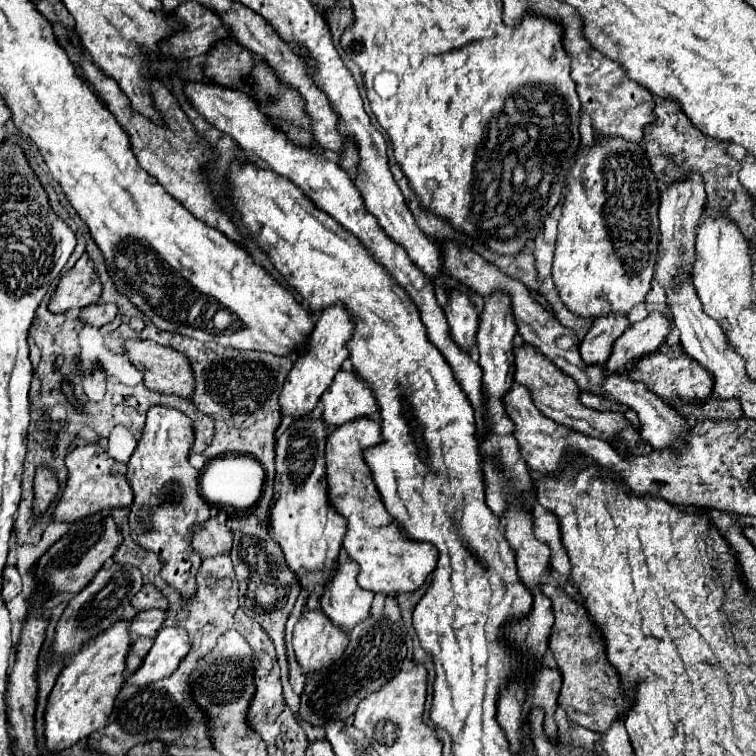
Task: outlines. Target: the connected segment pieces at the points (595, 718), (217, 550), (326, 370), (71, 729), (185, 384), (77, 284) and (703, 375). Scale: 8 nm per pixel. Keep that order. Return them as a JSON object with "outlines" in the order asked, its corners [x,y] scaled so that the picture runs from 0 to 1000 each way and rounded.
{"outlines":[[[[763,795],[761,803],[731,803],[731,811],[734,824],[726,840],[726,858],[731,861],[734,874],[745,888],[739,933],[750,940],[758,956],[798,970],[806,964],[813,948],[824,946],[832,938],[819,906],[819,893],[803,872],[800,848],[792,837],[790,848],[784,845],[784,827],[774,819],[774,806]]],[[[276,687],[263,702],[258,702],[255,724],[266,734],[266,739],[284,737],[292,731],[303,731],[308,718],[308,705],[300,700],[300,694],[290,692],[287,687]]],[[[451,403],[435,406],[422,417],[422,422],[414,433],[414,440],[409,443],[409,448],[403,454],[403,462],[398,464],[388,488],[382,491],[382,496],[377,501],[377,509],[374,509],[374,517],[369,522],[372,552],[396,554],[396,552],[406,552],[417,541],[427,517],[438,509],[438,504],[440,504],[443,493],[448,491],[451,480],[462,470],[459,462],[456,462],[456,454],[462,451],[462,446],[467,440],[464,433],[467,433],[467,427],[464,427],[459,411]]],[[[160,819],[142,835],[120,845],[94,874],[83,882],[73,901],[73,909],[62,925],[60,935],[60,988],[67,996],[81,996],[89,988],[115,978],[120,970],[142,962],[144,943],[149,938],[152,922],[163,909],[165,866],[171,861],[171,821]]],[[[168,448],[163,456],[163,464],[171,470],[171,478],[189,493],[192,509],[200,517],[218,520],[218,522],[237,522],[237,525],[250,525],[255,520],[255,491],[247,478],[247,472],[226,459],[213,459],[210,454],[202,451],[189,451],[189,448]]],[[[110,337],[86,364],[81,364],[78,377],[62,401],[62,409],[67,414],[86,414],[89,409],[128,401],[131,390],[134,372],[126,364],[123,345],[115,337]]],[[[877,459],[877,462],[861,467],[856,472],[848,472],[845,478],[829,483],[829,496],[832,496],[835,504],[853,507],[872,528],[877,528],[885,536],[888,536],[888,528],[927,530],[927,528],[935,528],[943,520],[940,496],[925,480],[919,480],[919,475],[906,470],[906,464],[901,459],[893,459],[893,462]]]]}

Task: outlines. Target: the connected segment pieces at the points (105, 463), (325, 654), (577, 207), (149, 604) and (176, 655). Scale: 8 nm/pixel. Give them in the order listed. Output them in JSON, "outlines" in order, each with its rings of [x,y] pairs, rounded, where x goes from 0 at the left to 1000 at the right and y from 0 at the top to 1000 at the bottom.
{"outlines":[[[[104,589],[86,604],[86,618],[91,623],[89,642],[81,663],[73,671],[73,689],[97,692],[115,681],[134,679],[136,673],[171,671],[176,665],[176,649],[165,634],[165,615],[147,607],[131,589]]],[[[425,806],[403,811],[388,835],[388,858],[401,890],[433,885],[459,856],[459,837],[448,835]]],[[[792,184],[776,205],[763,205],[758,221],[755,221],[755,234],[750,237],[753,245],[753,258],[747,261],[745,269],[745,284],[739,290],[739,311],[737,311],[737,329],[734,329],[734,343],[731,343],[731,372],[734,380],[753,411],[761,411],[761,417],[771,419],[800,419],[800,417],[832,417],[832,411],[853,398],[858,382],[861,382],[861,369],[864,369],[864,353],[869,348],[869,332],[872,332],[872,290],[869,290],[869,276],[872,276],[872,253],[869,253],[869,237],[861,226],[861,218],[853,208],[853,200],[843,189],[829,189],[827,184]]],[[[189,774],[187,782],[173,792],[173,800],[179,803],[179,808],[192,808],[192,806],[221,806],[221,792],[202,776],[202,774]]],[[[239,829],[210,832],[202,856],[189,872],[187,882],[171,893],[171,906],[197,906],[216,896],[224,896],[250,861],[247,835]]]]}

